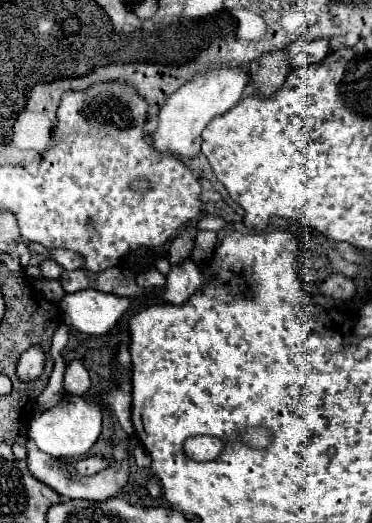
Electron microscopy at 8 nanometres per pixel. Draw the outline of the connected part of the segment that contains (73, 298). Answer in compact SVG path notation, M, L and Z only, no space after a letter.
M97 289L67 293L59 307L67 325L87 335L105 335L117 327L119 317L129 309L131 297L117 297Z

